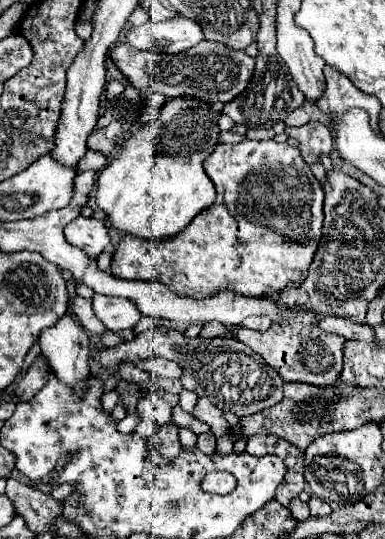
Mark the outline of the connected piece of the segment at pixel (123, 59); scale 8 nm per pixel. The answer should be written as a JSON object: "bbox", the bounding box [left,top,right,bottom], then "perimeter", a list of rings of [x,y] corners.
{"bbox":[111,40,255,104],"perimeter":[[[201,40],[197,46],[175,56],[161,52],[143,52],[131,48],[129,44],[117,44],[111,52],[111,60],[125,74],[125,78],[139,90],[159,86],[157,90],[167,98],[191,96],[209,104],[231,102],[237,94],[245,90],[255,70],[255,60],[251,56],[247,56],[245,52],[235,52],[225,44],[215,44],[211,40]]]}

